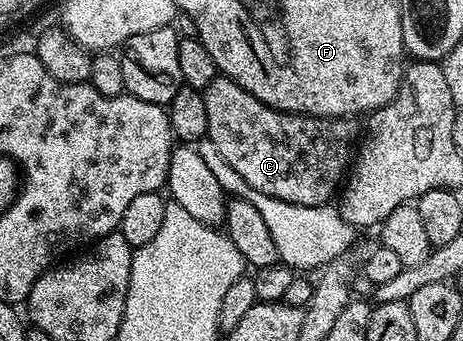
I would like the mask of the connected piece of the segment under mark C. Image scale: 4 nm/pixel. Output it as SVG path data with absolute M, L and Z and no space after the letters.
M223 77L210 81L202 94L206 101L206 138L214 143L214 149L226 164L246 181L249 192L257 191L257 196L286 201L290 205L323 207L333 202L354 159L354 148L358 143L355 118L316 119L312 115L288 115L258 101L258 97L246 93L246 89Z

